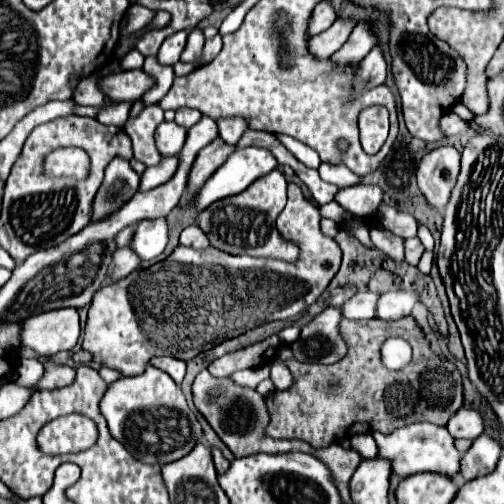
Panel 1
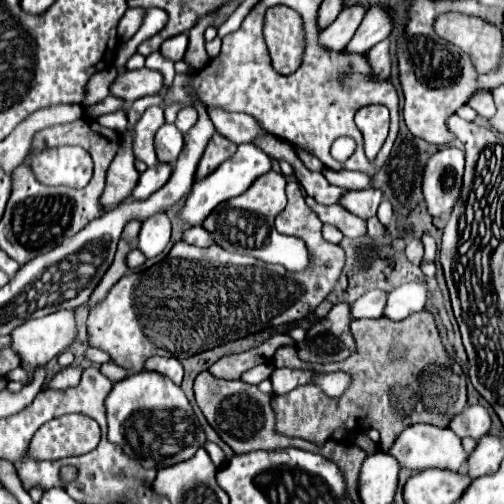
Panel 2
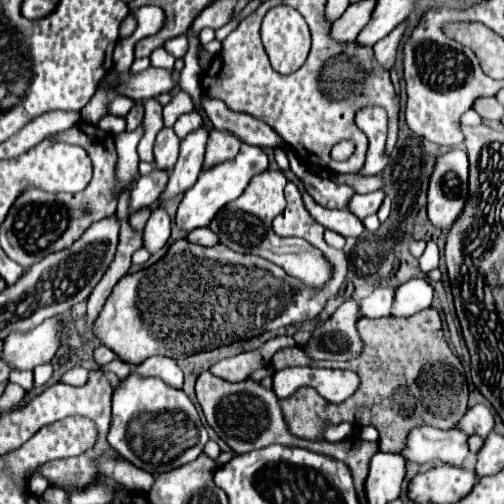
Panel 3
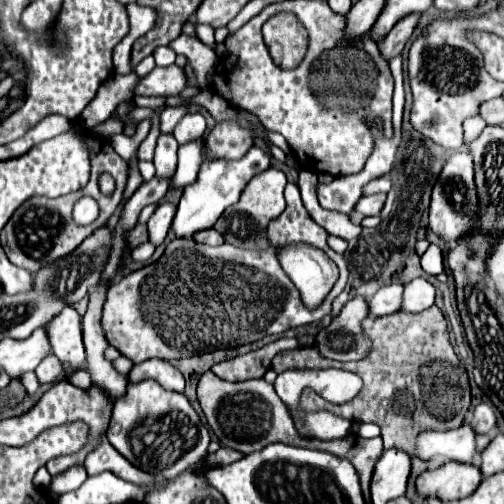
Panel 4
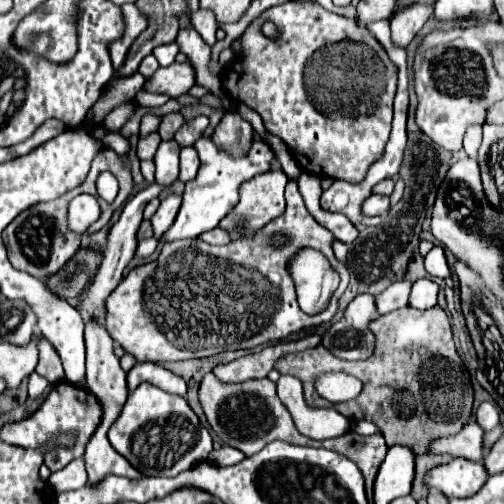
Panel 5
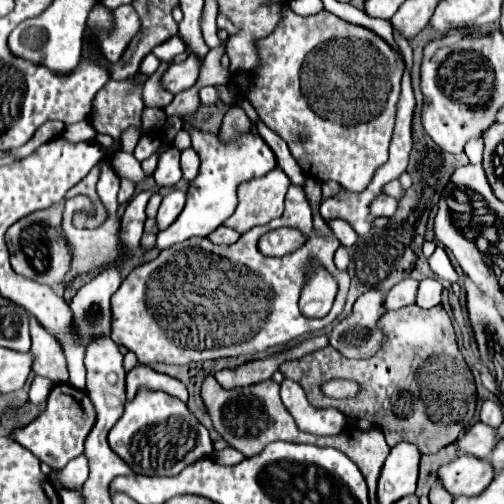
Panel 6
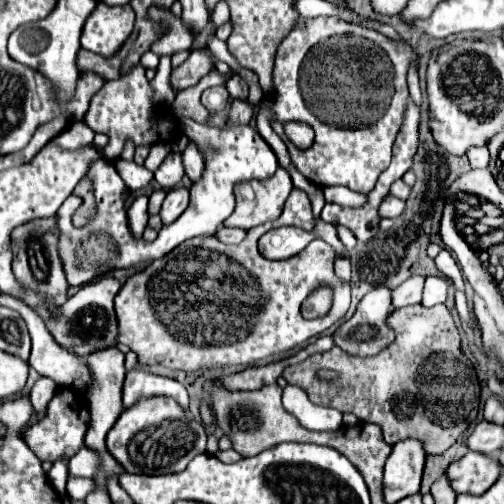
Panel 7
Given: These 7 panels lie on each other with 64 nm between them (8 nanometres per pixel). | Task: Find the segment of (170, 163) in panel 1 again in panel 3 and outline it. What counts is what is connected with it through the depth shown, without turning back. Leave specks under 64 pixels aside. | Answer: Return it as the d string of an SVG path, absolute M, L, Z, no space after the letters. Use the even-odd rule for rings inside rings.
M156 168L148 176L142 176L134 184L134 190L130 196L130 210L136 212L144 206L154 204L162 196L166 184L168 184L168 172L158 172Z

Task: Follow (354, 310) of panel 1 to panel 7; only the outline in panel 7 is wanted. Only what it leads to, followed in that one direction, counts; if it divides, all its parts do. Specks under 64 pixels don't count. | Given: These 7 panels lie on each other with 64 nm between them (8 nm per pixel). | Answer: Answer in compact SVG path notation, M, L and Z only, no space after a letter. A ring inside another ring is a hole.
M412 276L404 284L394 288L392 290L392 306L402 308L402 306L418 304L422 290L424 290L424 280L426 280L426 276Z

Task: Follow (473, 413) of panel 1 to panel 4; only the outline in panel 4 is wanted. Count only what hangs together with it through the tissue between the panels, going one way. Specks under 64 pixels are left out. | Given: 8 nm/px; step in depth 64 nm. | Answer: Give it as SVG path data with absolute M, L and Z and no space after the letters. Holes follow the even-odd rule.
M478 404L474 410L472 426L478 434L488 434L496 426L496 414L490 404Z

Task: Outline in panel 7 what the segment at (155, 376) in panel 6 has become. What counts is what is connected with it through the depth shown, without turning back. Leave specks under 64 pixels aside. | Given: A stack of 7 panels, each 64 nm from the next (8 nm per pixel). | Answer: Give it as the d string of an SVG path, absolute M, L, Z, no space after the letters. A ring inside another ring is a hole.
M130 370L126 374L122 390L124 408L134 406L140 398L152 398L152 396L168 396L168 398L172 396L184 410L188 410L188 392L180 382L148 374L144 370Z

